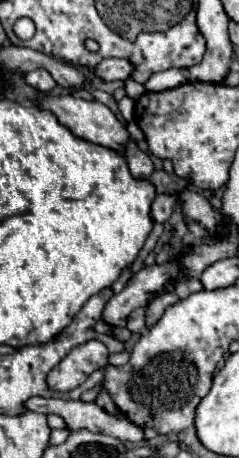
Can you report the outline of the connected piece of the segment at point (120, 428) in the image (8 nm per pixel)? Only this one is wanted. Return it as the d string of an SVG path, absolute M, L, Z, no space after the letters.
M33 396L27 402L23 402L23 408L31 412L41 412L41 414L59 414L65 418L69 430L85 428L91 432L101 432L101 434L119 438L121 442L143 440L143 430L139 426L131 424L127 418L109 416L95 402L79 402L79 400L67 402L59 398Z

